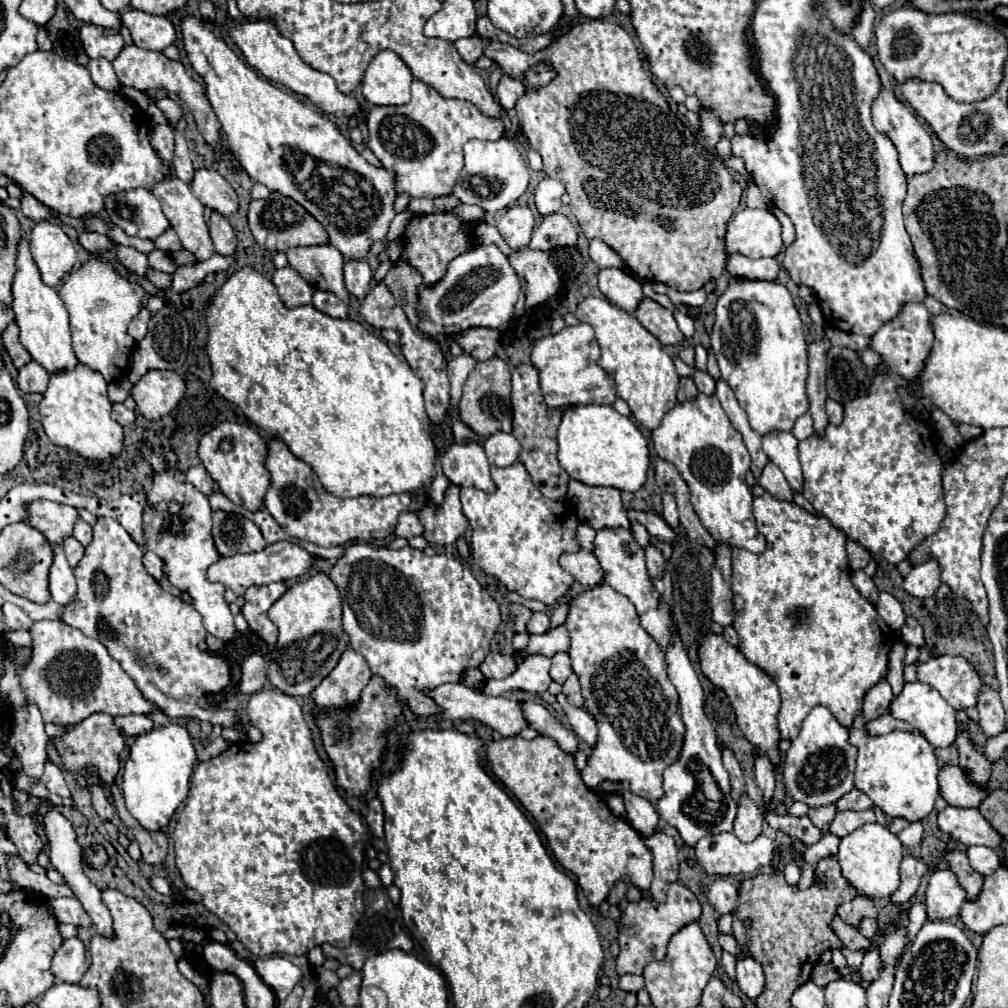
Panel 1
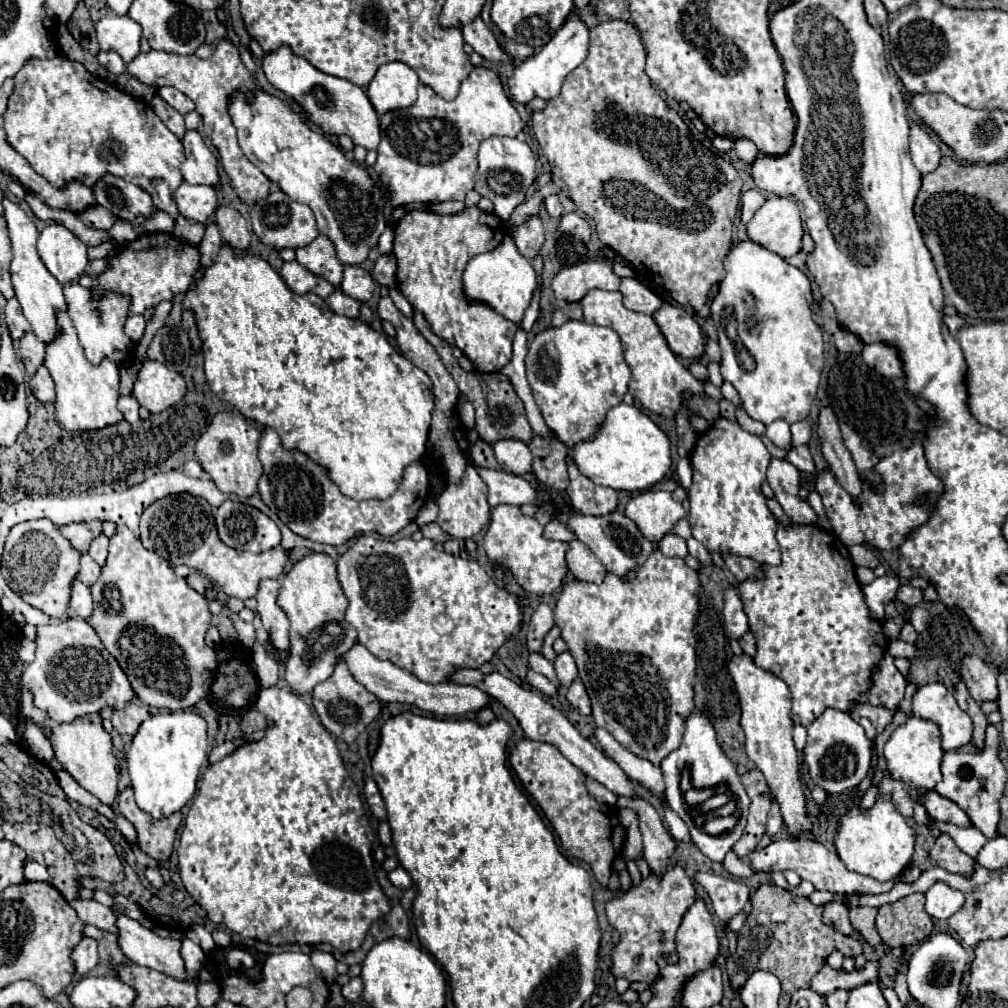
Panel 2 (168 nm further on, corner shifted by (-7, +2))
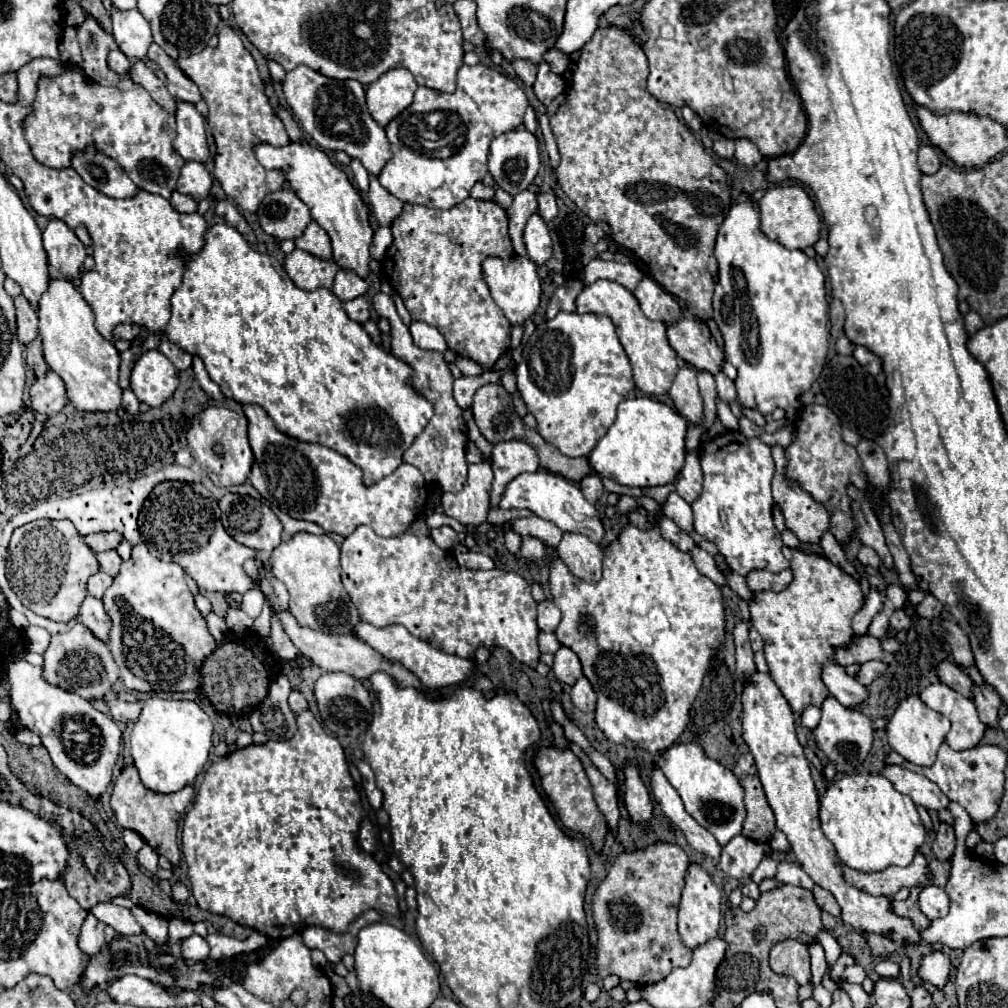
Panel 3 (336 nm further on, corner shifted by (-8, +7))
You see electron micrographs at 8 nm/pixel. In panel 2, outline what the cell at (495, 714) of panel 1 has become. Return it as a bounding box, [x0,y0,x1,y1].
[337,644,493,716]

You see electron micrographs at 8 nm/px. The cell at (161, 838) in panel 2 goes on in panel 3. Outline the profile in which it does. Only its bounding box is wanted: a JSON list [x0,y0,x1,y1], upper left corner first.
[112,767,194,865]

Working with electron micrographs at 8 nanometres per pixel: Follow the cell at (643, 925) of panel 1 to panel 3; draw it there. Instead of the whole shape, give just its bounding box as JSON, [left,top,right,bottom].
[592,843,692,987]

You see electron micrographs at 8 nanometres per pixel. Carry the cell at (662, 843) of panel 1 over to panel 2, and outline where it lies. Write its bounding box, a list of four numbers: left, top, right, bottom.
[617,798,677,876]

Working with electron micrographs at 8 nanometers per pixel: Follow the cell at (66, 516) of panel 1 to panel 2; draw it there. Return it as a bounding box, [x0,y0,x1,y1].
[59,522,101,552]

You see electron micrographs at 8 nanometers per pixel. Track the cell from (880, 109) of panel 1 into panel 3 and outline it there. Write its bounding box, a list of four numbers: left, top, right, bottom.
[918,145,940,173]

